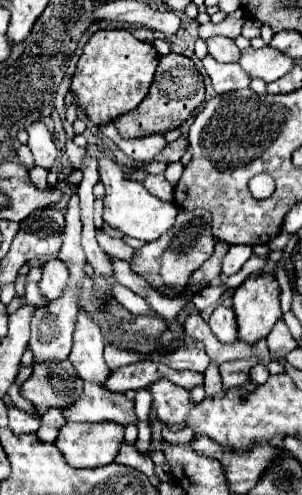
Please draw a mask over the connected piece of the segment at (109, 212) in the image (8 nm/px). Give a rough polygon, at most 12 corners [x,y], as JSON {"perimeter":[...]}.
{"perimeter":[[99,148],[103,220],[125,236],[151,242],[177,216],[173,202],[127,180]]}

